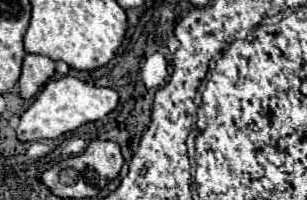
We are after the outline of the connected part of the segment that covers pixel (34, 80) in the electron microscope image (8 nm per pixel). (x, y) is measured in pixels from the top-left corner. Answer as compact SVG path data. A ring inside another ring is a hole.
M26 54L24 64L22 64L22 74L18 80L20 96L22 98L36 96L42 90L42 86L54 76L54 66L56 66L56 62L46 56Z

